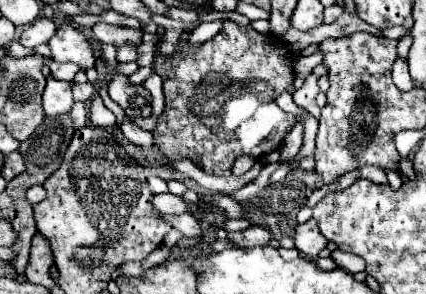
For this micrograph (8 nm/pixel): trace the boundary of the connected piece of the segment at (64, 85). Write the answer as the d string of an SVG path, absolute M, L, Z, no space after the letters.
M48 78L46 90L44 90L44 112L46 116L54 118L60 114L68 114L74 106L70 82L58 82L54 78Z

